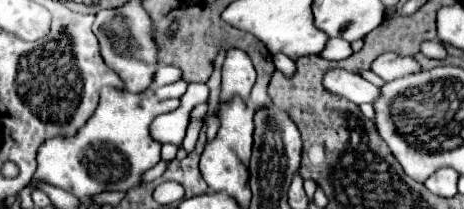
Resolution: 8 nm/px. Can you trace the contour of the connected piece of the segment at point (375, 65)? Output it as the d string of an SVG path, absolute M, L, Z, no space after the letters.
M383 53L371 63L371 71L383 81L393 81L419 71L419 63L413 57L401 57L397 53Z

